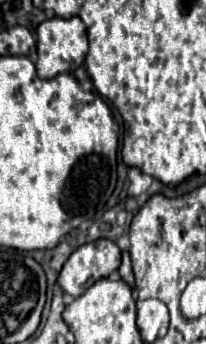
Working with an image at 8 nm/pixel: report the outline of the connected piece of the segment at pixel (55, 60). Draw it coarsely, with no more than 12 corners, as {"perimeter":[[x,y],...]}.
{"perimeter":[[80,17],[38,25],[42,79],[74,73],[88,55]]}

